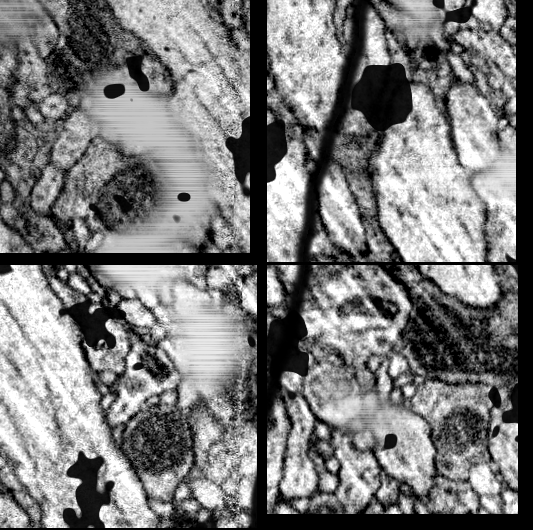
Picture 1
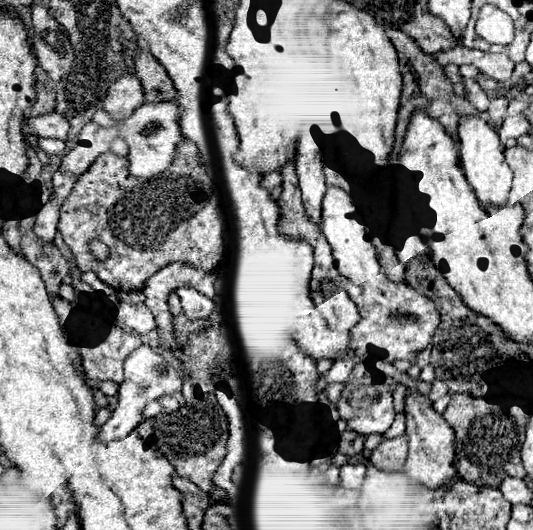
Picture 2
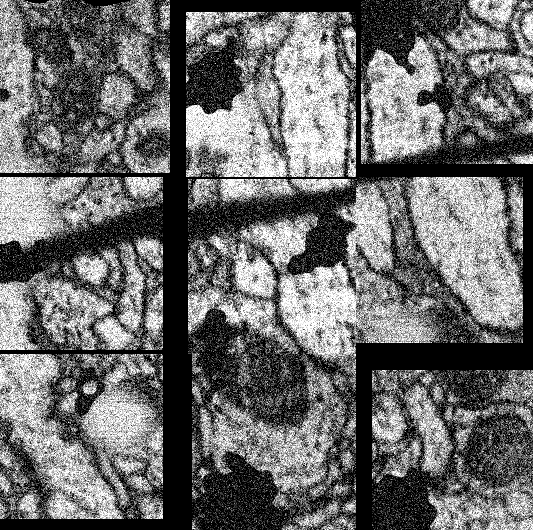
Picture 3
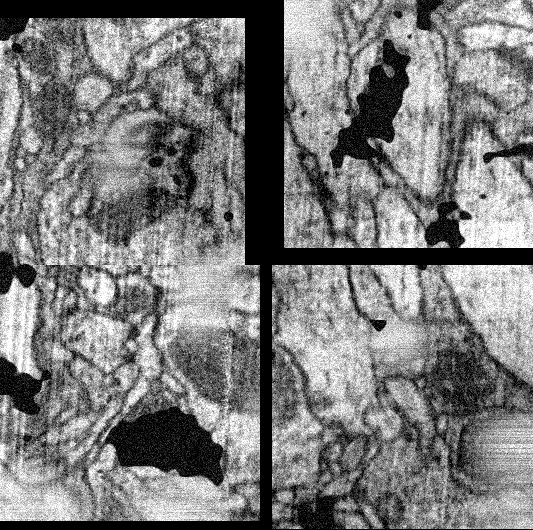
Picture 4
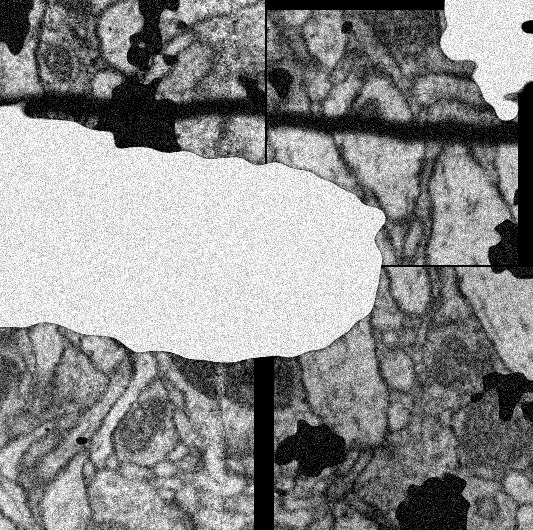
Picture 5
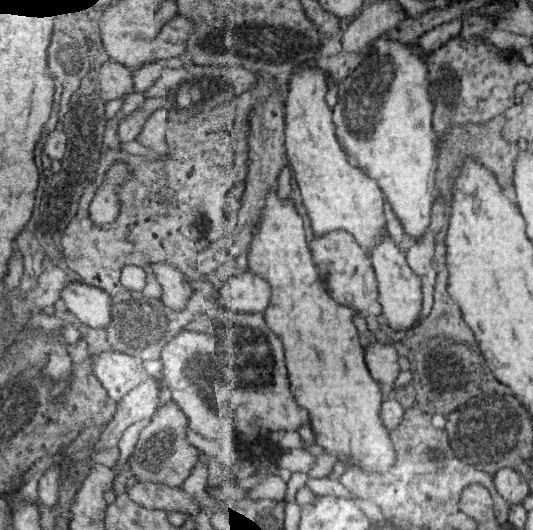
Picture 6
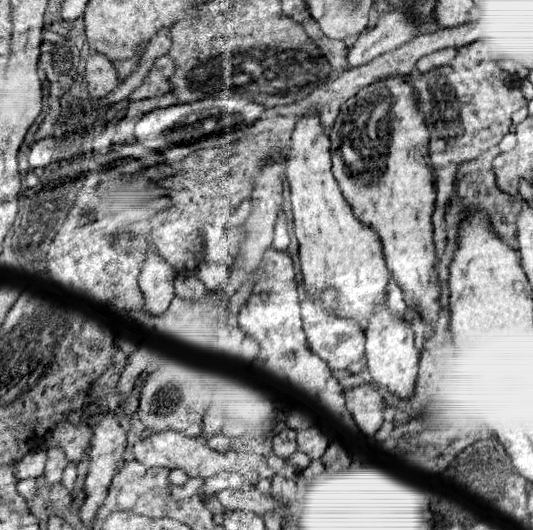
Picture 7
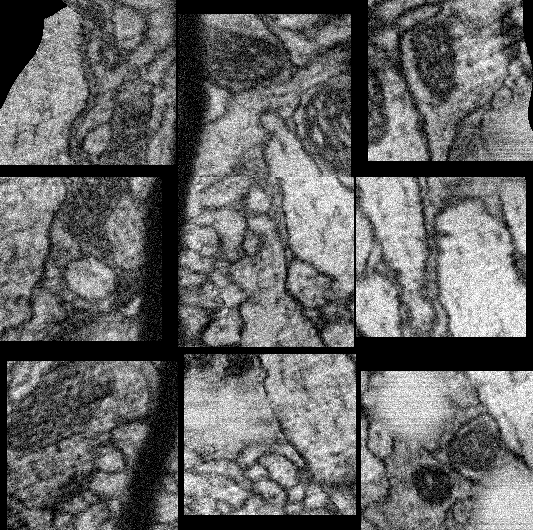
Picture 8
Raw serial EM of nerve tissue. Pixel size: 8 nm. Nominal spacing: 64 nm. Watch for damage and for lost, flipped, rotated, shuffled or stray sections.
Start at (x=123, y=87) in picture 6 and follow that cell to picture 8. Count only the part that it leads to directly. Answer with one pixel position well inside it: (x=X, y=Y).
(x=130, y=25)

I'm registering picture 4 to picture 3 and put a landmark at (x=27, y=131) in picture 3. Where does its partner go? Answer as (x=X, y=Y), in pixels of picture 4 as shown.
(x=7, y=132)

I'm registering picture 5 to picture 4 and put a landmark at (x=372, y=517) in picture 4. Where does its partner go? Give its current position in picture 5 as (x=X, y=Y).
(x=375, y=511)

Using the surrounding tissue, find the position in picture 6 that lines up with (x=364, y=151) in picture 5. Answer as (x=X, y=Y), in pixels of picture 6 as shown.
(x=374, y=149)

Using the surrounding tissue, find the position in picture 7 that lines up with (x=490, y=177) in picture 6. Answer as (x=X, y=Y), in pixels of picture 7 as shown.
(x=487, y=209)

